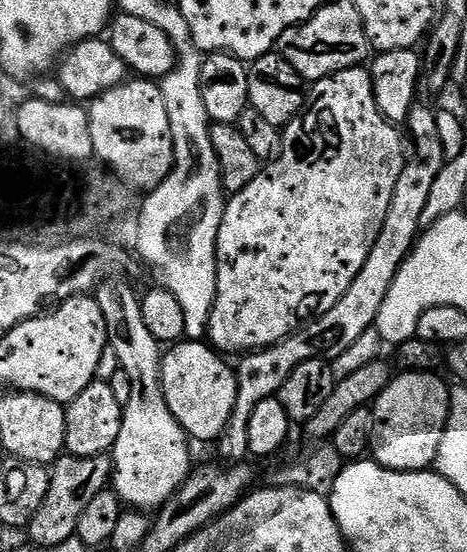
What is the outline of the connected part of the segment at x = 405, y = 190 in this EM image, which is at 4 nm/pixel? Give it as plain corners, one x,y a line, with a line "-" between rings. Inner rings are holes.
422,101
415,102
405,126
410,127
410,135
414,138
414,152
405,156
402,168
394,179
388,217
384,217
384,225
380,225
380,237
376,237
368,253
368,261
364,261
364,269
356,273
352,285
348,285
340,301
336,301
328,313
309,320
301,329
295,330
289,339
273,347
243,354
239,358
242,360
236,363
235,405
226,425
226,433
216,443
219,453
230,459
226,461
242,461
250,455
247,433
248,417
252,409
256,409
260,401
275,398
296,365
317,359
335,361
345,351
352,350
365,337
366,330
369,332
373,328
380,313
380,305
384,305
384,297
388,297
388,289
392,289
392,281
400,265
406,260
420,234
424,205
428,205
432,181
436,181
444,162
444,148
438,136
438,119
432,108
425,107

